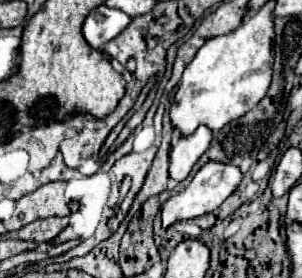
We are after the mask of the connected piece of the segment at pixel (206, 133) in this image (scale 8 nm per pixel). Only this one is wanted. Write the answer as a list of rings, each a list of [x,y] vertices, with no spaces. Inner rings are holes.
[[[200,125],[192,135],[180,137],[176,145],[170,149],[170,177],[174,181],[184,181],[194,163],[200,159],[200,155],[208,149],[212,141],[212,131],[204,125]]]

